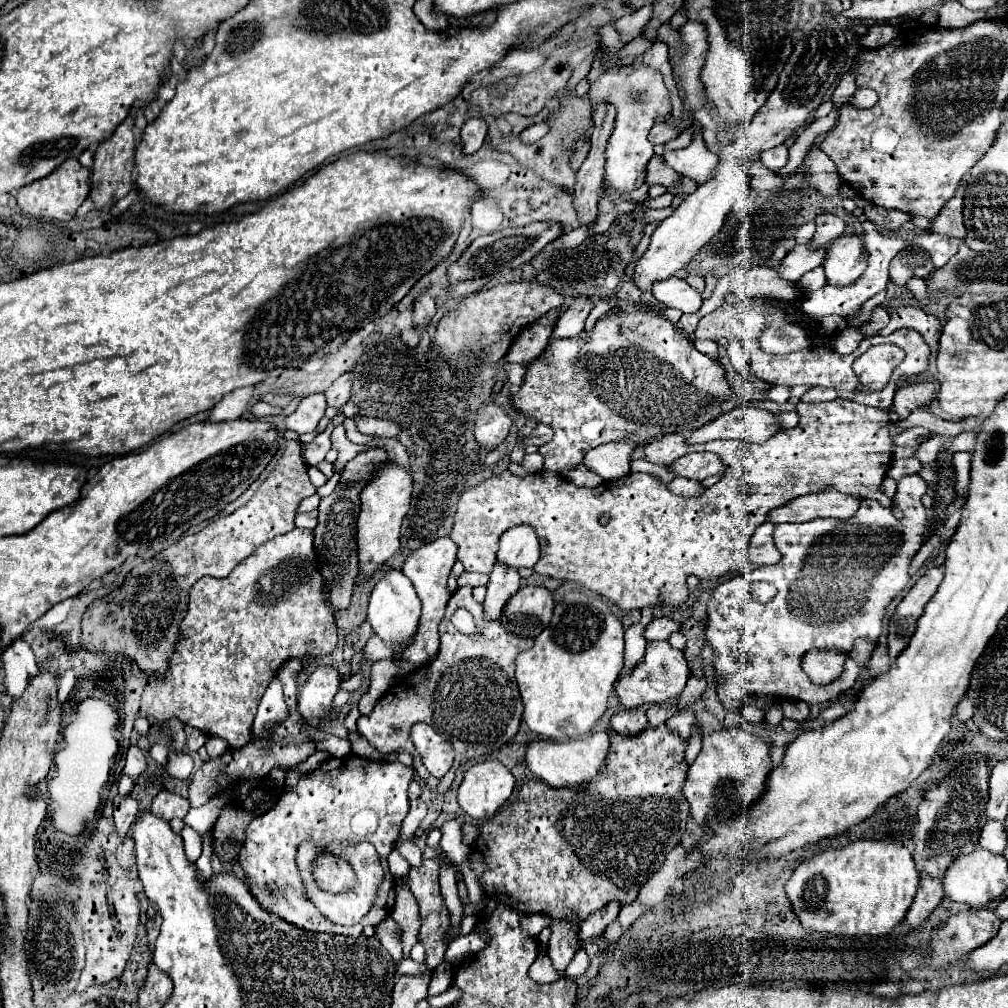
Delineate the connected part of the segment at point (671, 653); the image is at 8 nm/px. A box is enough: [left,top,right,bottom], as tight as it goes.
[615,641,689,709]

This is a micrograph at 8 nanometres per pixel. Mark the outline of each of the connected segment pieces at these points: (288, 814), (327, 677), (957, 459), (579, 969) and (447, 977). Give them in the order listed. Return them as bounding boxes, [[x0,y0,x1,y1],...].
[[239,753,421,957],[297,667,339,727],[953,453,971,495],[565,949,589,977],[429,961,453,995]]

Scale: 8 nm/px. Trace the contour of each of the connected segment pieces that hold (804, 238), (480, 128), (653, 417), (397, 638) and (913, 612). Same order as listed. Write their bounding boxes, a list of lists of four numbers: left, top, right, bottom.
[[795,221,815,243],[461,117,487,155],[513,305,733,471],[367,571,421,659],[887,567,943,657]]

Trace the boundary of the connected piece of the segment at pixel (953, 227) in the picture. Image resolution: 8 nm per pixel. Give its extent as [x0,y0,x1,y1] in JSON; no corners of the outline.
[931,185,965,239]

